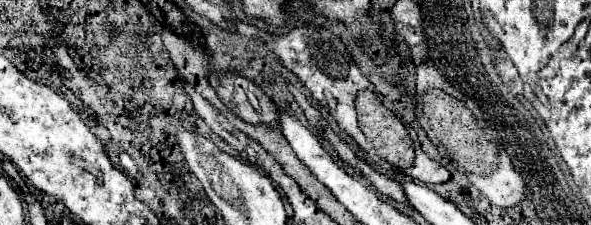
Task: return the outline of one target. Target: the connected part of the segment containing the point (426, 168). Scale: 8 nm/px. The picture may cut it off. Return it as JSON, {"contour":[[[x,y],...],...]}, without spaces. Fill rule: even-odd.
{"contour":[[[412,128],[412,132],[410,132],[410,136],[412,136],[412,140],[414,140],[414,152],[416,152],[416,156],[414,156],[412,166],[408,166],[408,168],[404,170],[404,174],[410,176],[410,178],[414,178],[414,180],[418,180],[418,182],[422,182],[422,184],[446,182],[446,180],[450,178],[450,172],[448,172],[444,166],[440,166],[438,162],[430,160],[430,158],[420,150],[420,142],[418,142],[418,138],[416,138],[414,128]]]}

